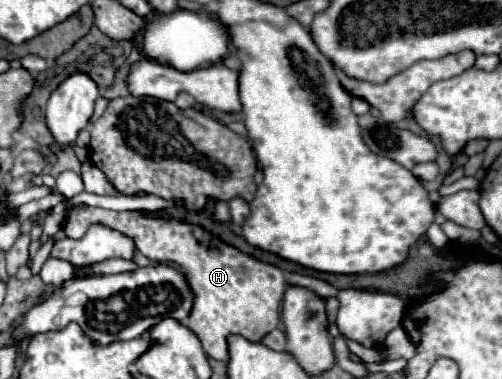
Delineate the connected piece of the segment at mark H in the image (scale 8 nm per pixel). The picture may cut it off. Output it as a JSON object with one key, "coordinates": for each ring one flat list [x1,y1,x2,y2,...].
{"coordinates":[[72,206,66,214,64,232,68,238,82,238,92,224,104,224,134,238,136,248,160,264,178,264,180,272,190,280,194,292,194,308,186,318,186,326,200,338,204,352,220,362,228,360,228,334,242,334,248,340,260,340,280,320,280,302,286,292,284,272,278,266,260,262,238,248,222,242,202,226,176,218,148,216,146,212,114,212,94,206]]}

